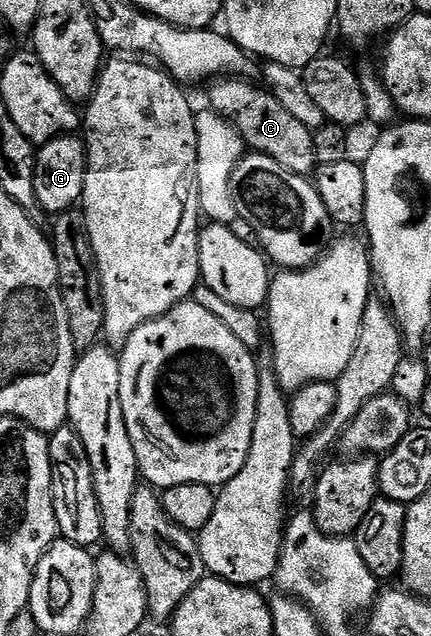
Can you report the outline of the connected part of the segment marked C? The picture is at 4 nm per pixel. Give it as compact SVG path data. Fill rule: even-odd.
M221 77L214 80L209 91L210 108L232 122L250 150L268 155L293 174L312 176L318 166L312 130L291 115L269 90L255 87L253 83L246 78Z

